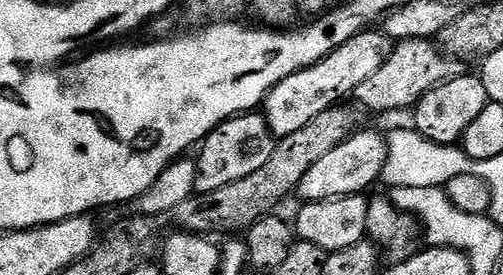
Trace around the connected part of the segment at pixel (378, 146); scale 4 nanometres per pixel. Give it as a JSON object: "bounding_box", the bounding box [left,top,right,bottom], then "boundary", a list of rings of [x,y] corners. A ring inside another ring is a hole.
{"bounding_box":[297,130,387,203],"boundary":[[[362,130],[337,144],[333,152],[321,156],[321,160],[317,160],[317,164],[313,164],[313,168],[309,168],[305,176],[301,176],[297,187],[300,203],[346,198],[349,194],[362,195],[367,192],[363,190],[369,189],[374,182],[378,183],[382,179],[387,155],[386,137],[375,130]]]}

